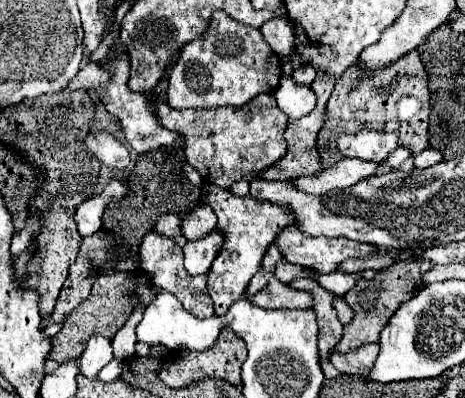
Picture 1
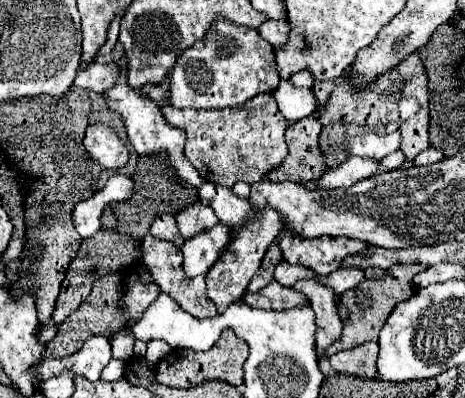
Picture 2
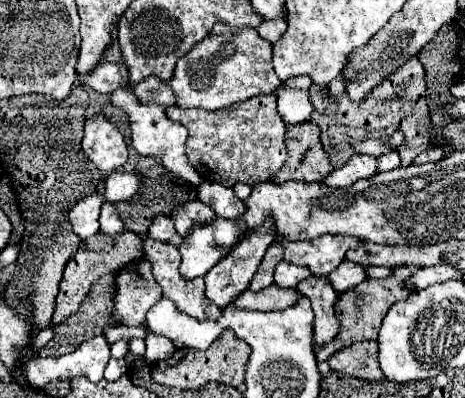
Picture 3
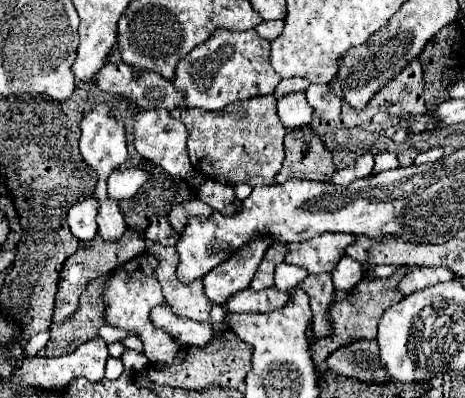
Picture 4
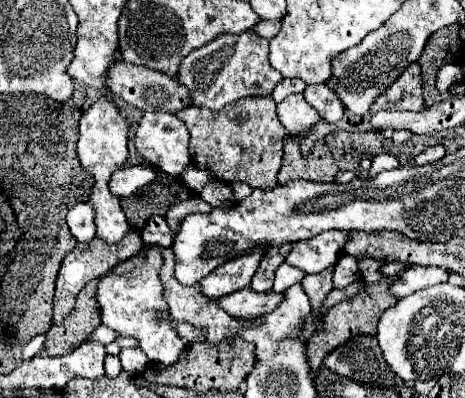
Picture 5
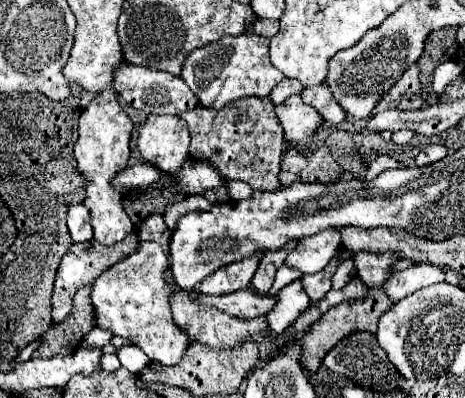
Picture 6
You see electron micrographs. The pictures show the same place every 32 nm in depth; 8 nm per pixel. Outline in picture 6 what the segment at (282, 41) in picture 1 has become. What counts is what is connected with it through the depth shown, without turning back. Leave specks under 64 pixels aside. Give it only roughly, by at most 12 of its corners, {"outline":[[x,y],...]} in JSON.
{"outline":[[258,18],[252,30],[272,38],[278,32],[278,20]]}

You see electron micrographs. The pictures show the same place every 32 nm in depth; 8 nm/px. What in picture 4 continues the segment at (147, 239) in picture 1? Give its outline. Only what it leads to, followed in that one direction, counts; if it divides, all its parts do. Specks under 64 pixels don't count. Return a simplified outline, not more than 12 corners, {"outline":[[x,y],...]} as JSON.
{"outline":[[146,242],[172,312],[210,324],[216,338],[232,326],[202,282],[176,280],[176,248]]}

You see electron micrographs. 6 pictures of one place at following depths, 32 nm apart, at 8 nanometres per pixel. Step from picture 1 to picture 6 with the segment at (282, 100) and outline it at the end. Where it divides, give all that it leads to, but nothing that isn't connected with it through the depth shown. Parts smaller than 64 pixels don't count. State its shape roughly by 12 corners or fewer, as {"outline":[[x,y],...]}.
{"outline":[[298,94],[278,104],[284,140],[300,150],[324,122]]}

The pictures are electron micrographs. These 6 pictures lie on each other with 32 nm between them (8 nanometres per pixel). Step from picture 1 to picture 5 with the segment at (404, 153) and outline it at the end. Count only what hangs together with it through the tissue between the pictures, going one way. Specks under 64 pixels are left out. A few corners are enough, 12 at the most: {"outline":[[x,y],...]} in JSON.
{"outline":[[378,154],[372,160],[368,178],[376,178],[382,170],[400,166],[392,154]]}

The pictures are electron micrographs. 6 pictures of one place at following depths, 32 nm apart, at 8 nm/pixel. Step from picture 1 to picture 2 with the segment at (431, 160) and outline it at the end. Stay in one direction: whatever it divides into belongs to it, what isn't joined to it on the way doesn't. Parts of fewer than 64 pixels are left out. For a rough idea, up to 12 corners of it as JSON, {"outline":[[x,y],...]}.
{"outline":[[428,148],[420,152],[412,164],[424,166],[440,162],[442,150]]}

